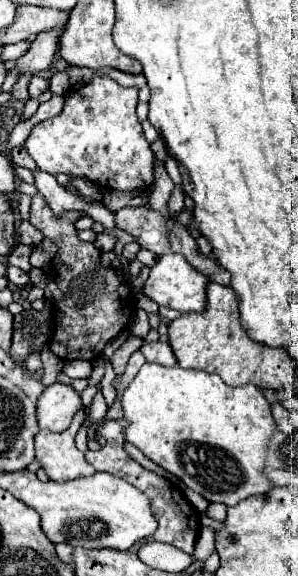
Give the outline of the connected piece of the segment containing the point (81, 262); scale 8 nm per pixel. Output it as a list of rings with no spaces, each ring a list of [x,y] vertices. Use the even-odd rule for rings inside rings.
[[[42,195],[32,197],[32,211],[30,211],[30,223],[44,233],[44,237],[58,243],[58,255],[56,259],[62,261],[60,269],[54,273],[54,281],[64,291],[64,299],[56,303],[58,313],[54,313],[56,331],[52,337],[50,351],[64,359],[88,359],[94,361],[102,355],[104,345],[114,339],[120,331],[124,331],[136,311],[136,299],[128,285],[128,281],[122,281],[122,277],[114,269],[104,269],[100,265],[100,251],[94,247],[94,243],[84,243],[76,235],[76,219],[84,215],[80,211],[68,211],[64,217],[56,219],[44,203]]]

